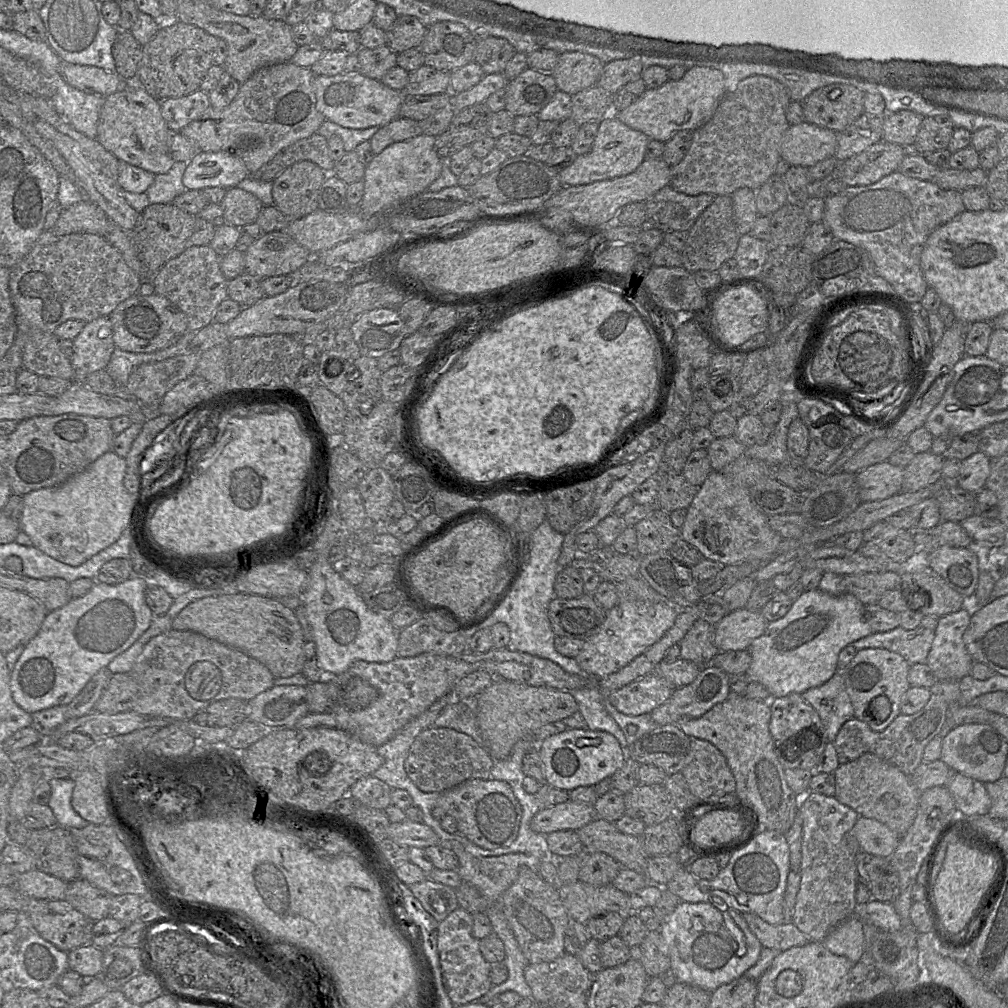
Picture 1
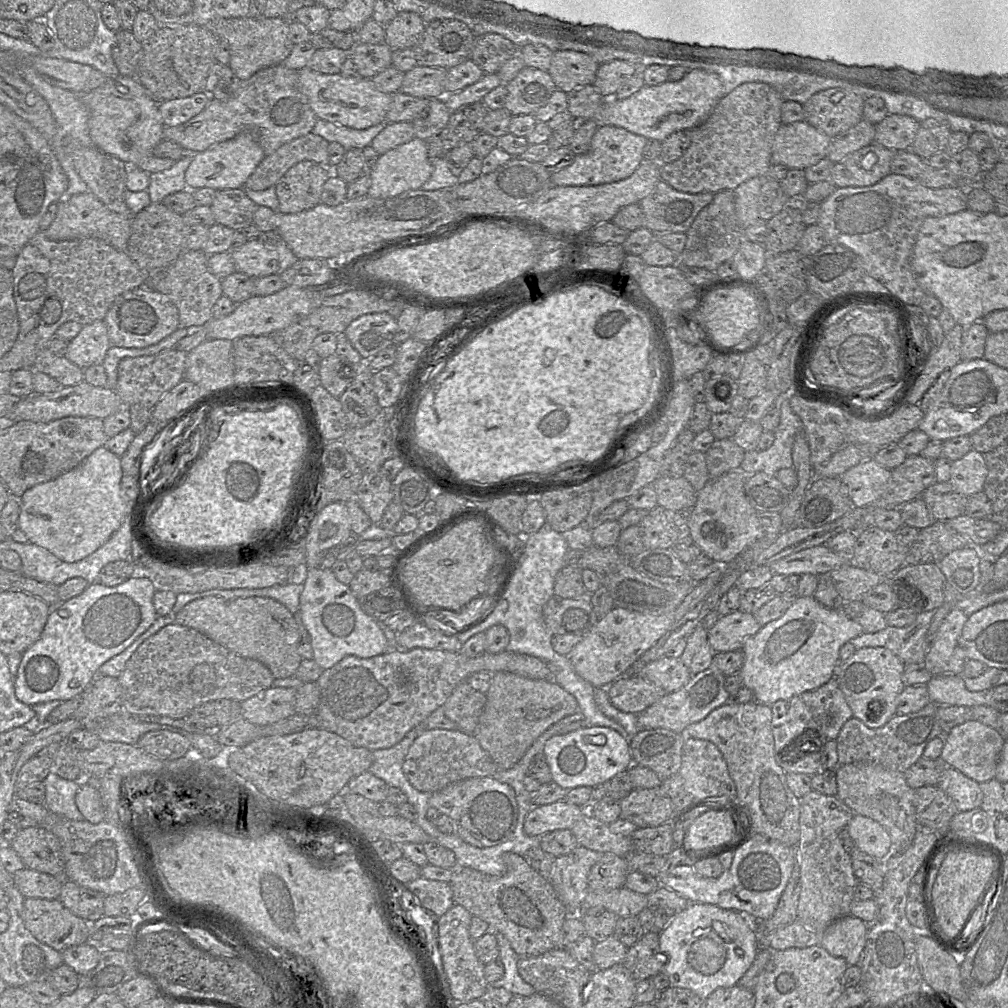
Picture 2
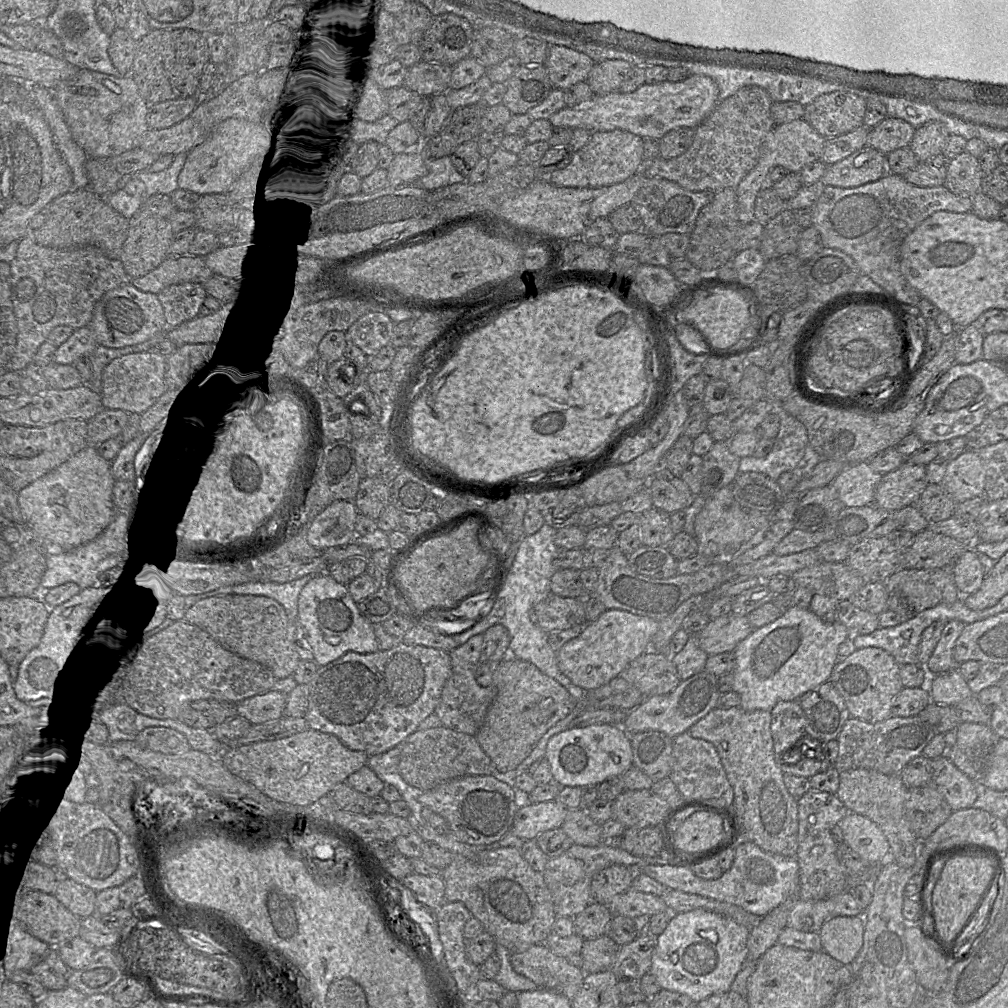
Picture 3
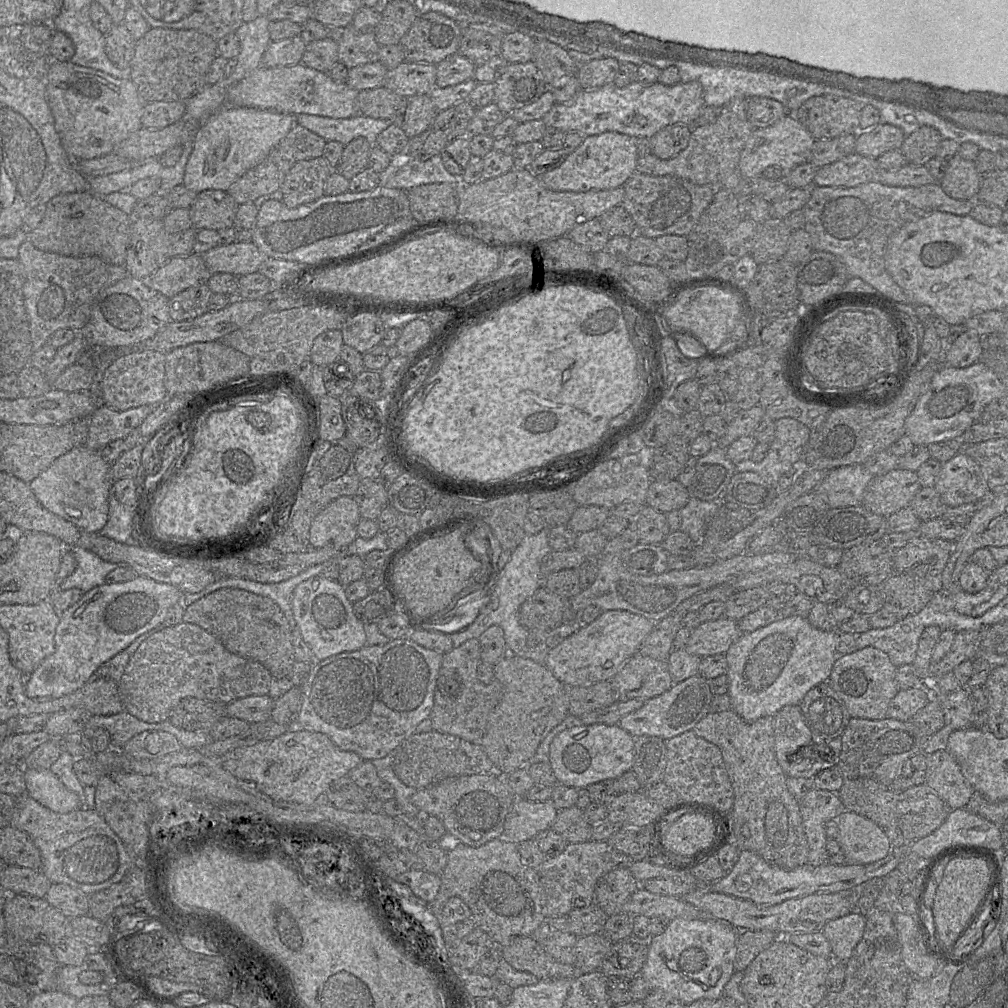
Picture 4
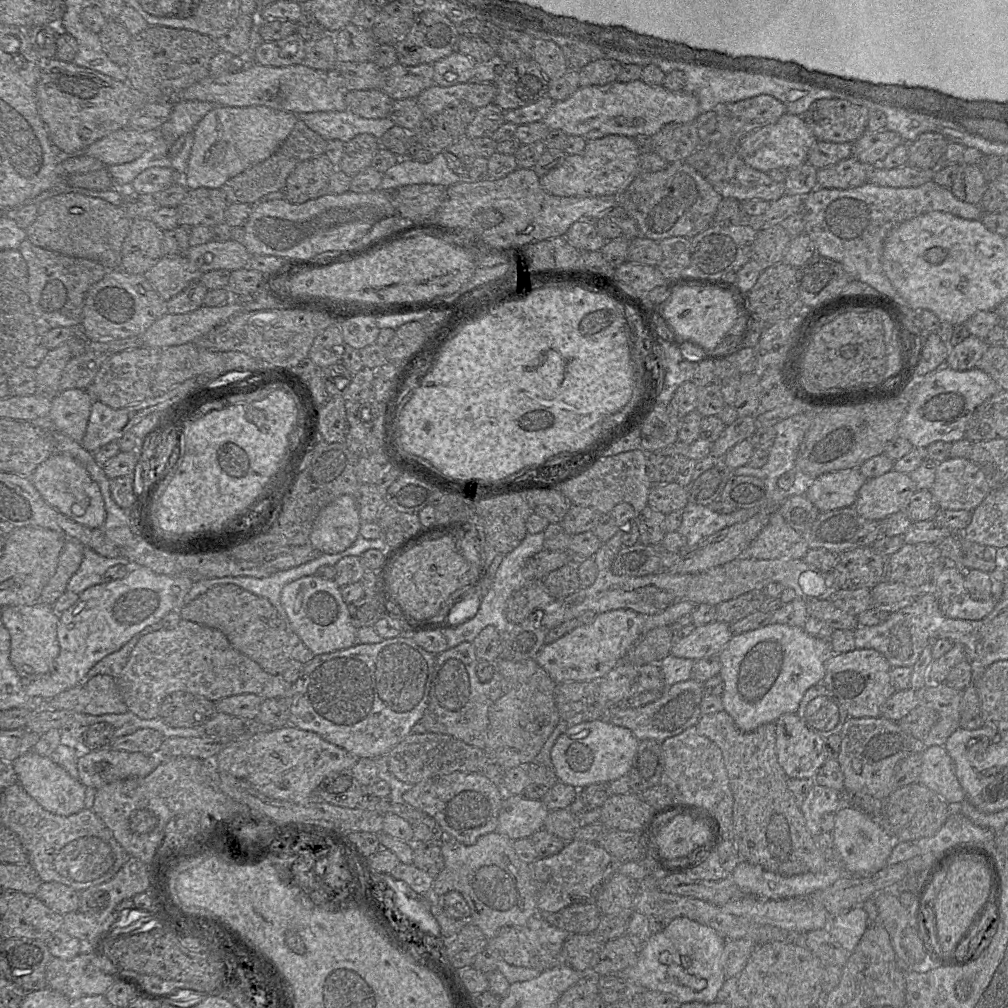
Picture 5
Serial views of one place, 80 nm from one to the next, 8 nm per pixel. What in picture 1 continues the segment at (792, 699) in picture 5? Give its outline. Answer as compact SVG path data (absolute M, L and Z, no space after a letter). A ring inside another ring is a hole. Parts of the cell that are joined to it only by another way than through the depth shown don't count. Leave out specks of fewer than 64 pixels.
M819 588L805 591L795 600L785 616L769 622L763 635L752 641L748 648L752 662L747 675L751 681L764 685L771 698L784 697L790 693L802 694L810 688L824 684L838 671L839 653L846 646L873 633L866 621L865 608L866 606L851 593L831 595Z

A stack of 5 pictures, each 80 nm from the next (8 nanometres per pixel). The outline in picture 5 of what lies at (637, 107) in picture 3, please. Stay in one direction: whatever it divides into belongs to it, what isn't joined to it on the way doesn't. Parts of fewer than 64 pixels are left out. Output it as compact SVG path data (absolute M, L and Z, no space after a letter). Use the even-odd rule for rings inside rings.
M640 79L620 83L617 80L597 86L579 86L567 99L554 101L542 120L549 129L562 130L585 140L607 135L652 136L669 123L693 123L699 114L697 98L684 91L670 91L663 85L650 86Z

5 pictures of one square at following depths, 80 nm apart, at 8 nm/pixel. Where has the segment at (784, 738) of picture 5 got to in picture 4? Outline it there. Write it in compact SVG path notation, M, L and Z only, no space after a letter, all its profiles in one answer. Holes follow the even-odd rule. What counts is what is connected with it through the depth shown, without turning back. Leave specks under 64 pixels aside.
M787 705L774 716L774 743L777 761L787 777L814 778L819 772L833 766L833 763L821 757L826 754L827 745L818 745L814 741L814 735L806 723L806 720L798 705ZM814 744L817 748L809 757L797 757L797 752L803 746Z

